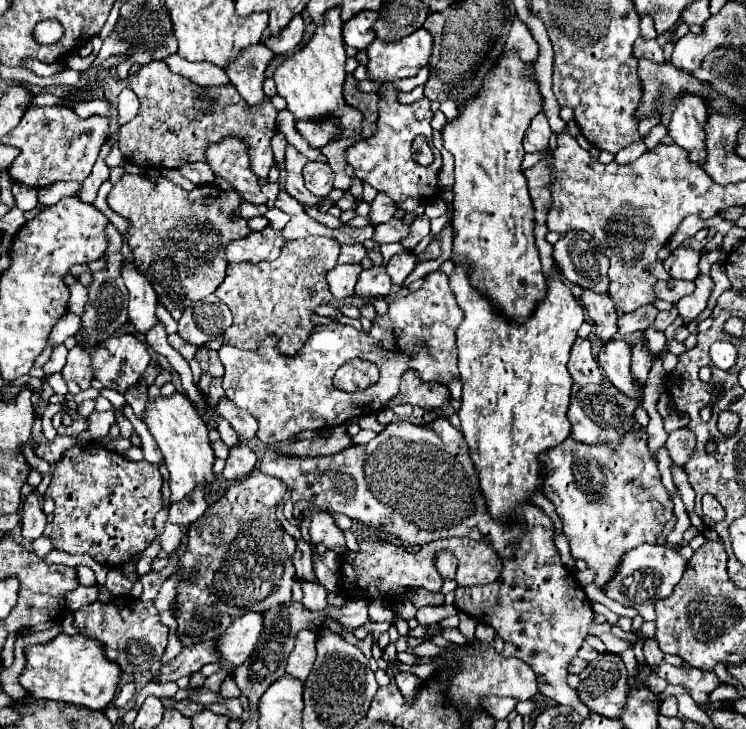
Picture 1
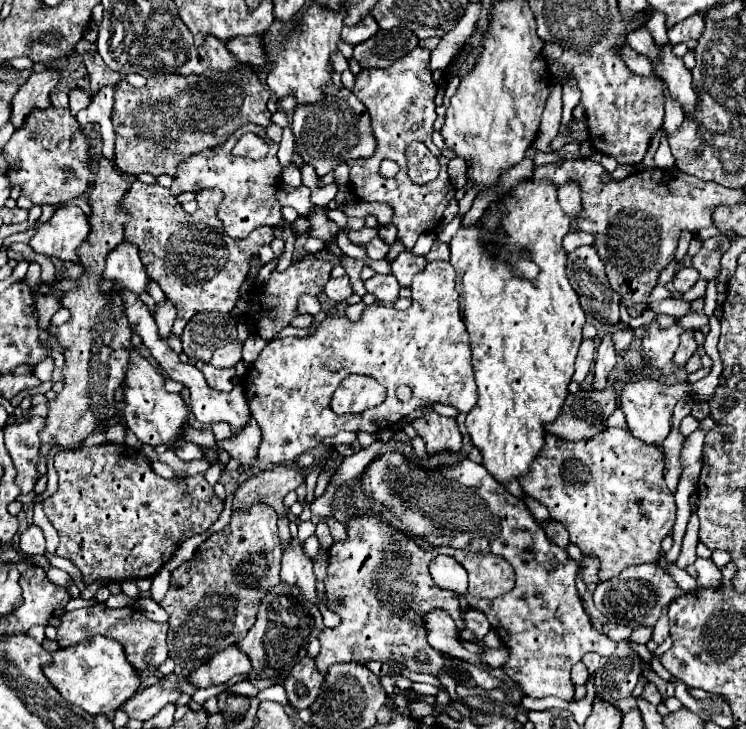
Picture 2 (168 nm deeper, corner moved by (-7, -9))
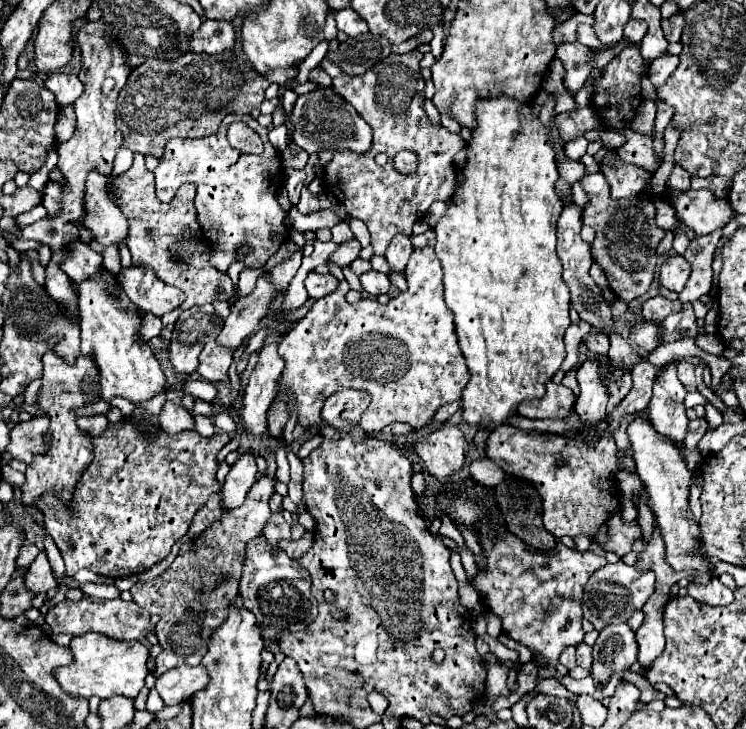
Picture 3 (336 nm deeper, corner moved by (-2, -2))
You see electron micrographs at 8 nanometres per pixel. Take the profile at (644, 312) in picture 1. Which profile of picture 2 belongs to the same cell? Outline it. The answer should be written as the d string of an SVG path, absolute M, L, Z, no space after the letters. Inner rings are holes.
M620 328L612 334L612 340L616 344L616 350L628 350L630 342L634 340L634 328Z

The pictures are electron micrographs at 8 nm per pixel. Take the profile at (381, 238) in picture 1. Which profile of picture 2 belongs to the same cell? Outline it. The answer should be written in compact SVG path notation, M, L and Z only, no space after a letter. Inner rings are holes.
M374 238L366 244L366 256L372 260L384 260L390 250L390 244L386 244L382 238Z

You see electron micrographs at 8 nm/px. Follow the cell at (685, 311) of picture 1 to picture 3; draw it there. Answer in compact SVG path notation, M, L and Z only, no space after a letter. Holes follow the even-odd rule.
M677 363L665 365L665 371L657 379L653 387L651 403L647 407L647 415L651 417L655 431L663 433L663 437L667 437L673 445L685 441L685 433L689 425L683 407L683 399L687 391L679 383L675 371L677 371Z

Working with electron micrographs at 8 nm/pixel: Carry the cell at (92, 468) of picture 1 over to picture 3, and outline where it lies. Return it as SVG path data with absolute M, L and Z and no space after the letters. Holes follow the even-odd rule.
M125 417L117 425L109 423L99 437L93 437L91 433L89 437L95 459L75 487L71 501L73 515L69 515L63 503L51 493L49 497L43 495L39 509L45 513L45 529L59 547L65 561L65 573L69 577L73 577L79 569L89 569L111 579L139 575L169 555L175 541L187 533L197 509L221 489L215 477L217 453L231 441L231 437L223 431L217 431L211 437L201 437L189 429L175 435L159 431L153 439L149 439L147 427L143 423L135 423L131 417Z

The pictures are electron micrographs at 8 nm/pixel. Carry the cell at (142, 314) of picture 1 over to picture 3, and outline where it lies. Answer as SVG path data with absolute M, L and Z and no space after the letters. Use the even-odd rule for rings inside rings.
M91 171L85 181L85 201L83 201L83 225L95 233L91 249L103 253L111 243L119 243L129 233L127 217L111 201L107 191L109 179L97 171Z

